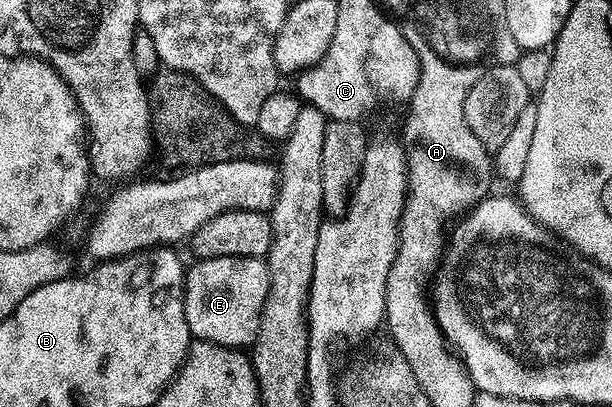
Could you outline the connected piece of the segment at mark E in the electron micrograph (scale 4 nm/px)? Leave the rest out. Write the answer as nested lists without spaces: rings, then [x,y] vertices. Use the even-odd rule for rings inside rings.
[[[211,257],[197,259],[194,264],[185,272],[185,316],[190,336],[220,347],[252,348],[272,285],[268,262],[255,257]]]

